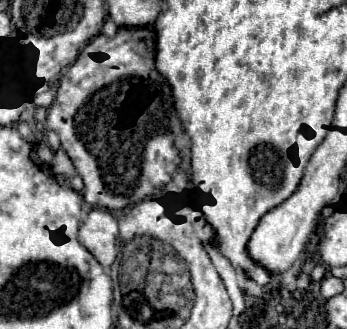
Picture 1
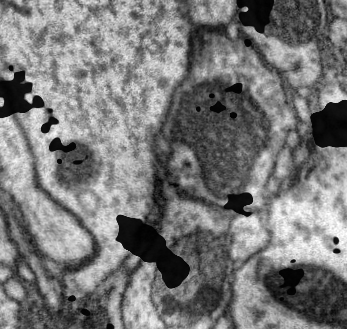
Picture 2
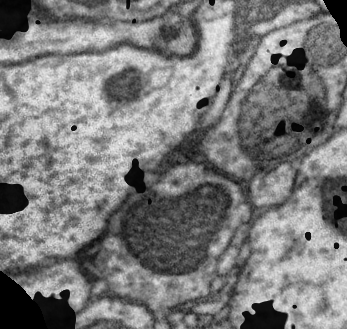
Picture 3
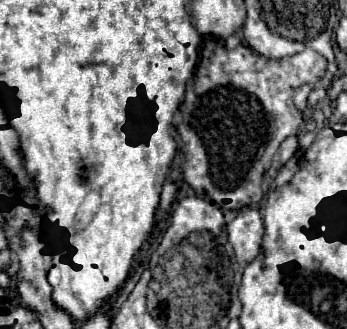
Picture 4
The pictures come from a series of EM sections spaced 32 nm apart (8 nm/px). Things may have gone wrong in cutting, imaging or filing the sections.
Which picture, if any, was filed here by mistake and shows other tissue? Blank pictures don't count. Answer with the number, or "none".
none

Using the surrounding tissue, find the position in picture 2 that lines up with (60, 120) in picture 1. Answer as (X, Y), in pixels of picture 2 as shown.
(281, 122)

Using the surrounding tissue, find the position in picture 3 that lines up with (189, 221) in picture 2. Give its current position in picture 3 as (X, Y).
(229, 147)

